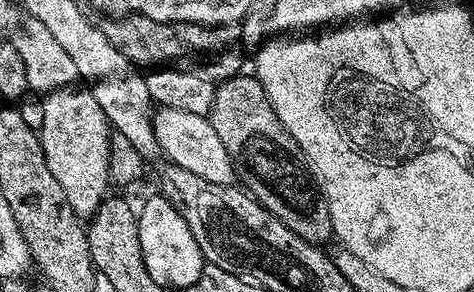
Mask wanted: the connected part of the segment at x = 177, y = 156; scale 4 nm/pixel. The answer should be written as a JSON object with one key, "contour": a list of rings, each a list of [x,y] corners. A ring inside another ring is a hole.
{"contour":[[[167,106],[155,109],[152,117],[158,148],[164,158],[166,154],[167,163],[184,168],[192,172],[192,176],[200,176],[200,180],[208,180],[212,184],[235,185],[234,161],[228,156],[228,148],[224,148],[220,136],[216,136],[216,128],[212,128],[209,117],[196,116],[196,112],[176,112],[176,108]]]}

